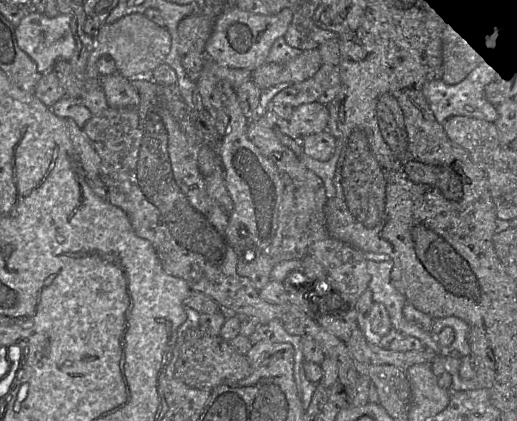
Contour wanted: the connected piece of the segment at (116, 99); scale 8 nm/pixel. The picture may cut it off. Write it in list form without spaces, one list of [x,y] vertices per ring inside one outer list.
[[[115,72],[100,76],[99,80],[110,107],[132,108],[139,105],[139,93],[129,78]]]

